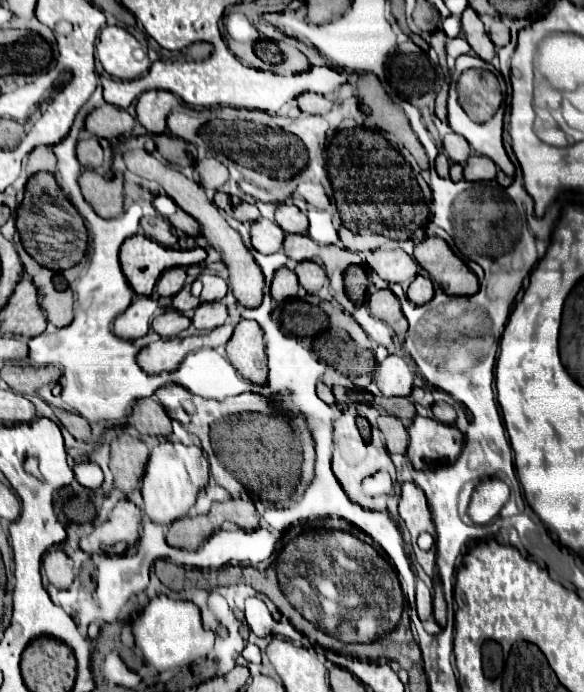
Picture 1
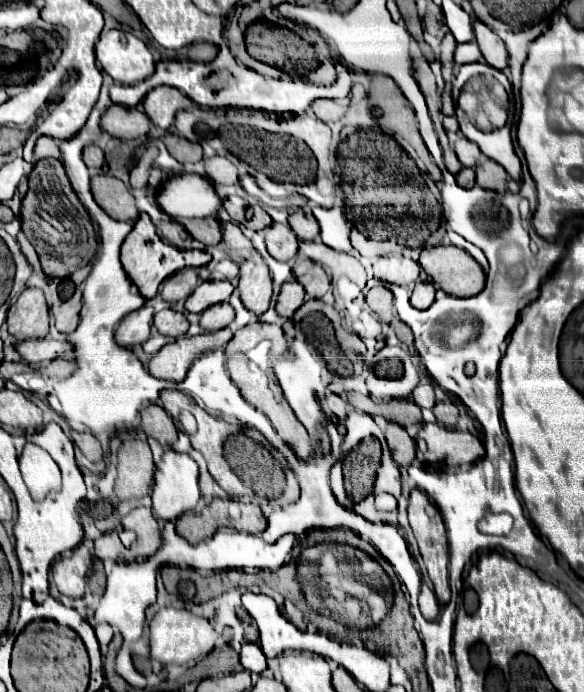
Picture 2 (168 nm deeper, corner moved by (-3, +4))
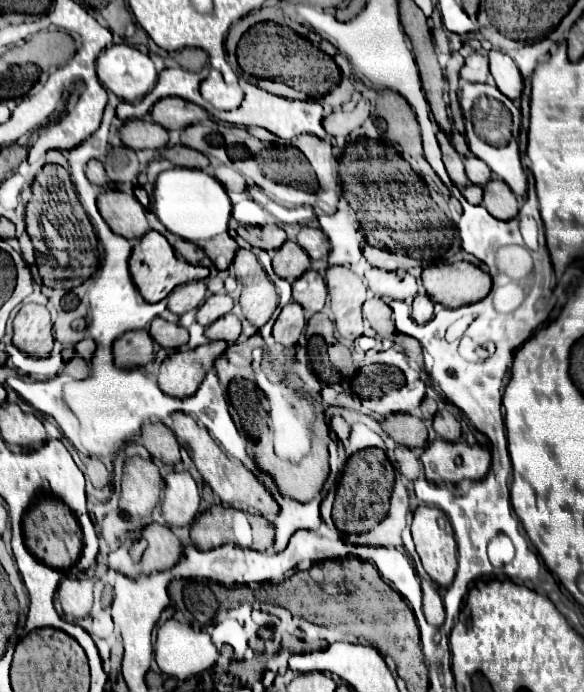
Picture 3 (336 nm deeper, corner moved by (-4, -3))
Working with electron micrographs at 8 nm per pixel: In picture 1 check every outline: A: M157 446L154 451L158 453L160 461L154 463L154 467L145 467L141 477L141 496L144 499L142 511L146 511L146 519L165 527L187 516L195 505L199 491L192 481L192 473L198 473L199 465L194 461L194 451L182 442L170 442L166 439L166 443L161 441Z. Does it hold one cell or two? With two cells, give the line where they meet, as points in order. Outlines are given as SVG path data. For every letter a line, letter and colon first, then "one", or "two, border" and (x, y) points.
A: one

